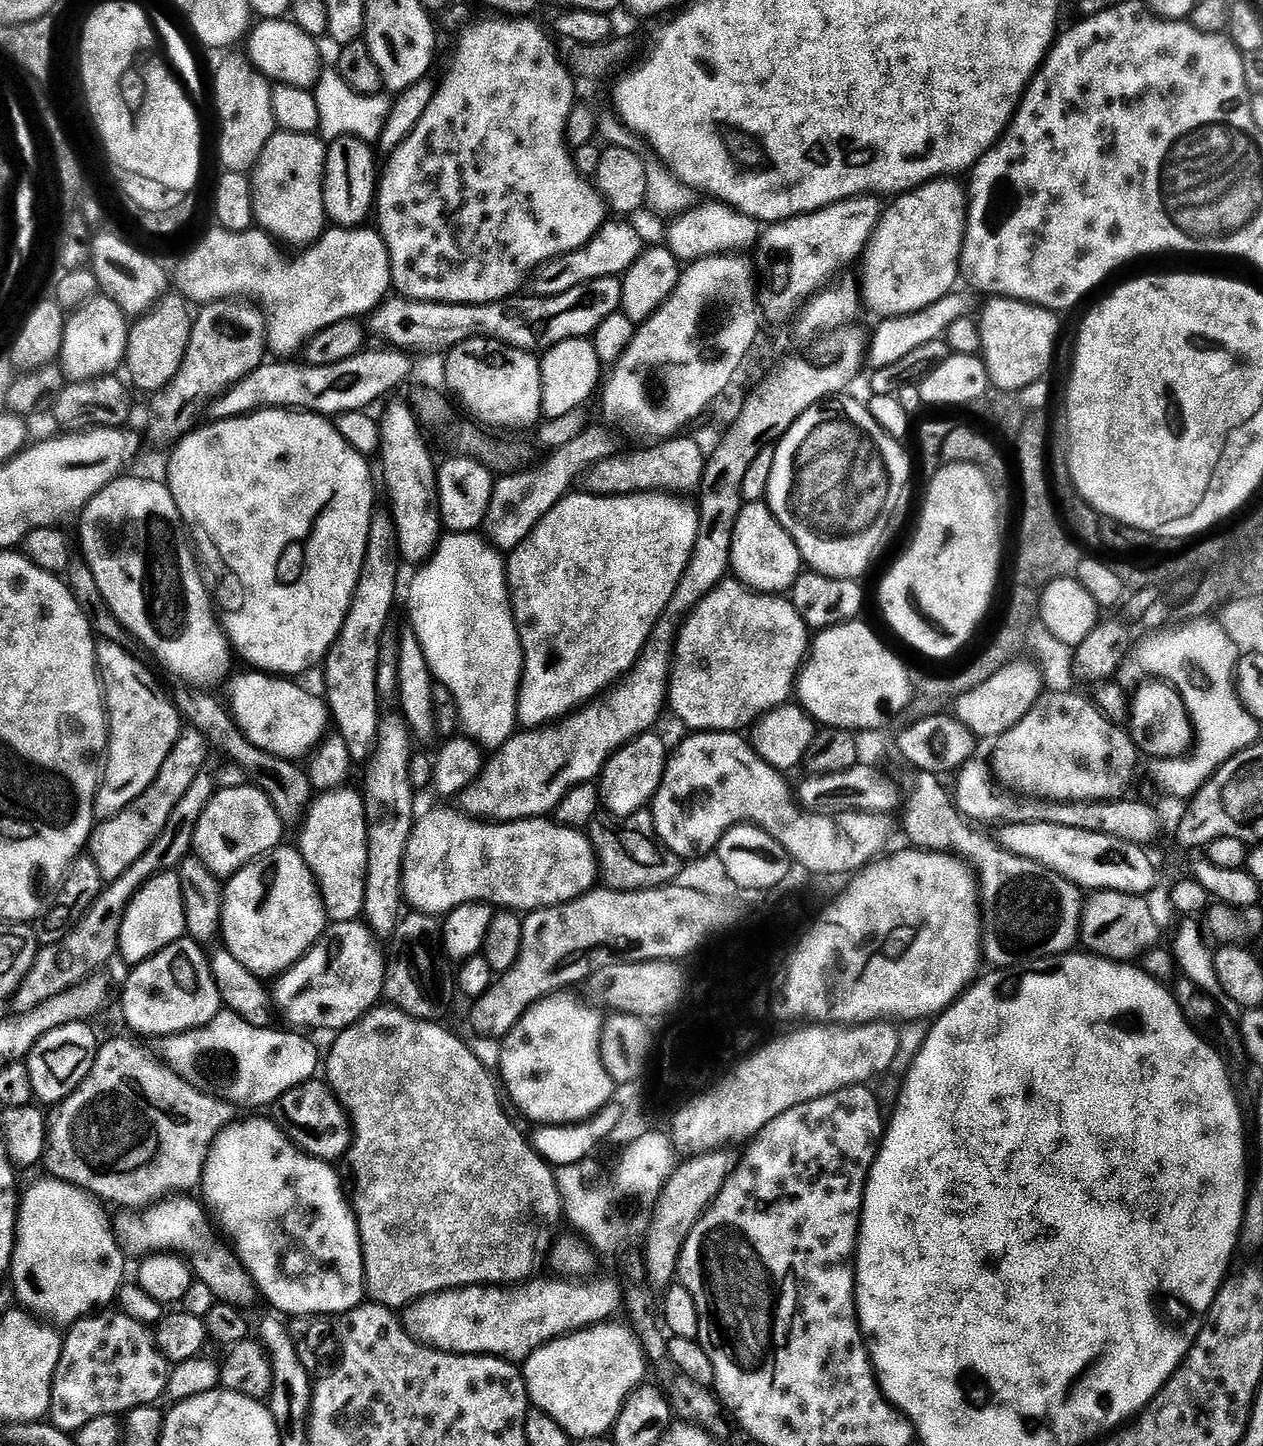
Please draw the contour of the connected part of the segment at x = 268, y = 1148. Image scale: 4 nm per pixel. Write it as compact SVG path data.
M268 1120L238 1124L225 1128L208 1154L202 1177L203 1203L214 1220L216 1215L215 1223L222 1232L224 1227L223 1235L229 1236L231 1247L251 1274L259 1295L265 1296L277 1313L289 1312L303 1318L332 1318L359 1308L366 1300L360 1231L349 1197L345 1189L340 1189L340 1180L332 1169L335 1167L303 1152Z

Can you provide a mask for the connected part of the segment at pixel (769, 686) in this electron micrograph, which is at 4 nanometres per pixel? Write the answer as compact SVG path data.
M726 578L701 604L696 605L688 613L677 635L674 645L674 663L670 669L670 683L668 685L668 700L670 701L671 711L672 708L676 711L677 718L688 727L688 730L695 730L696 732L736 732L737 730L744 730L740 728L746 727L747 724L749 726L755 725L761 716L764 716L767 712L773 712L775 708L780 708L793 699L794 689L797 687L798 677L806 663L809 651L810 629L798 614L798 610L793 606L791 599L780 594L757 592L735 578Z

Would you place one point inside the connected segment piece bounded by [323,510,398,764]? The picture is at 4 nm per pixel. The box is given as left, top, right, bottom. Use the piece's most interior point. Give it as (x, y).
(350, 669)

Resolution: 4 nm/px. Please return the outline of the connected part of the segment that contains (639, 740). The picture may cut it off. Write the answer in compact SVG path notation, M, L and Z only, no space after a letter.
M657 734L637 736L629 744L611 756L604 766L598 780L598 787L605 809L609 808L616 816L632 816L639 808L647 809L651 805L658 786L664 777L664 768L668 764L670 748Z

